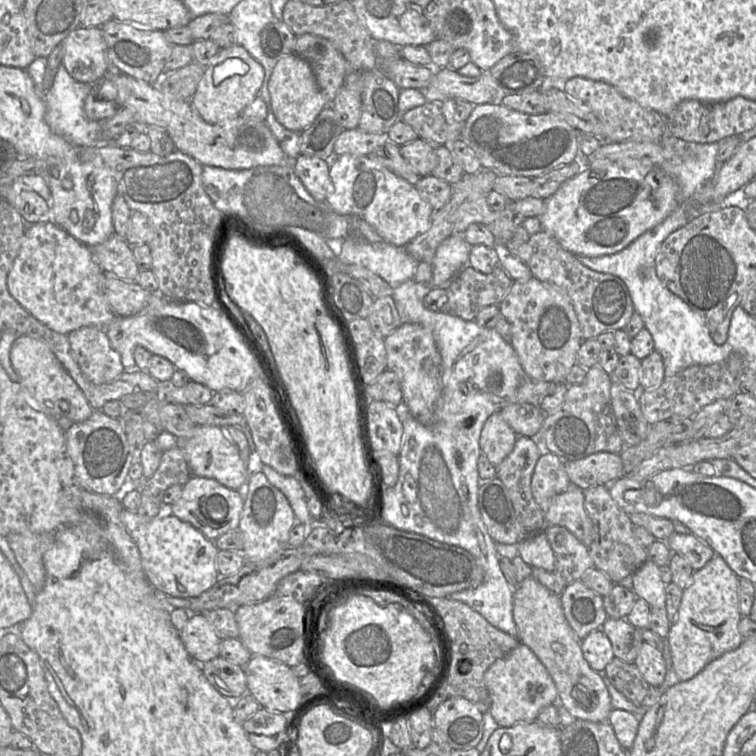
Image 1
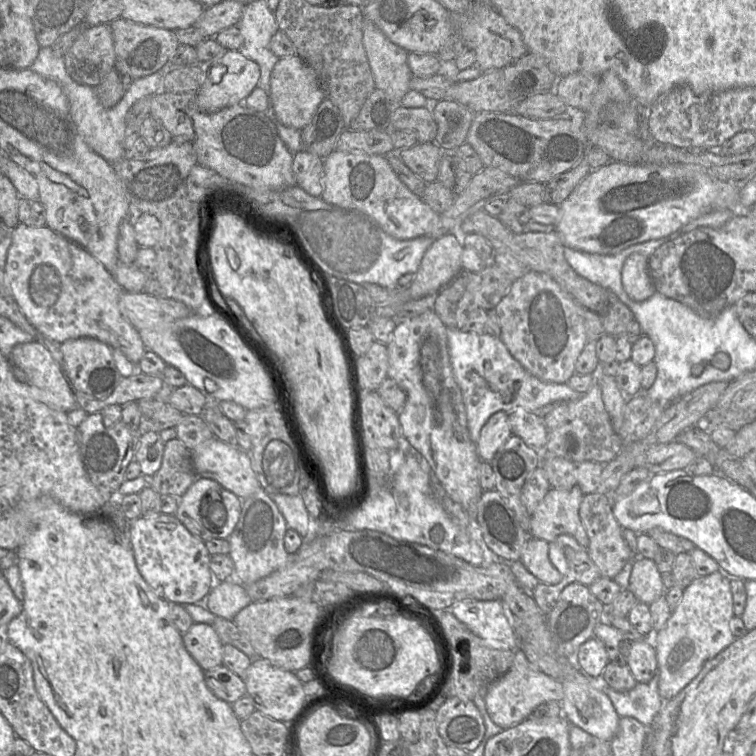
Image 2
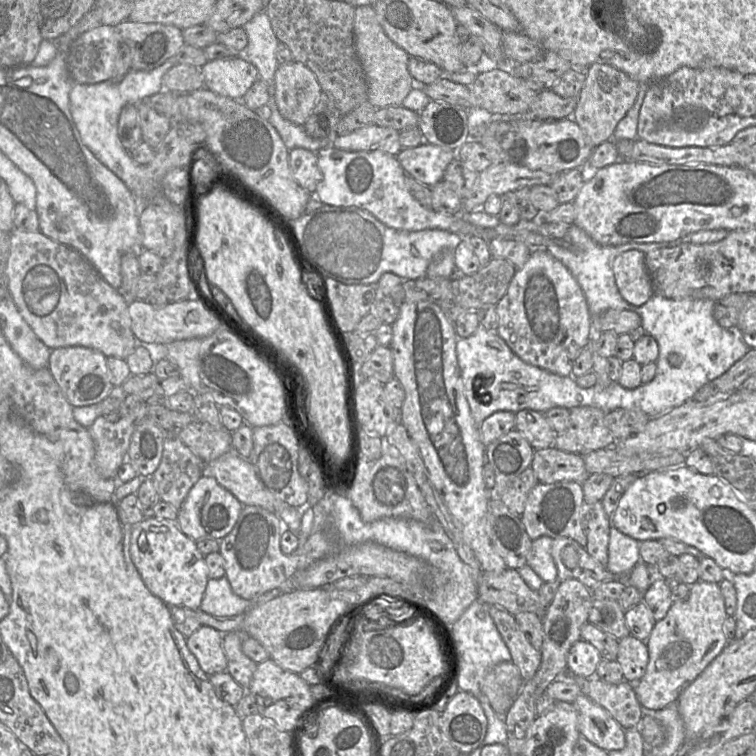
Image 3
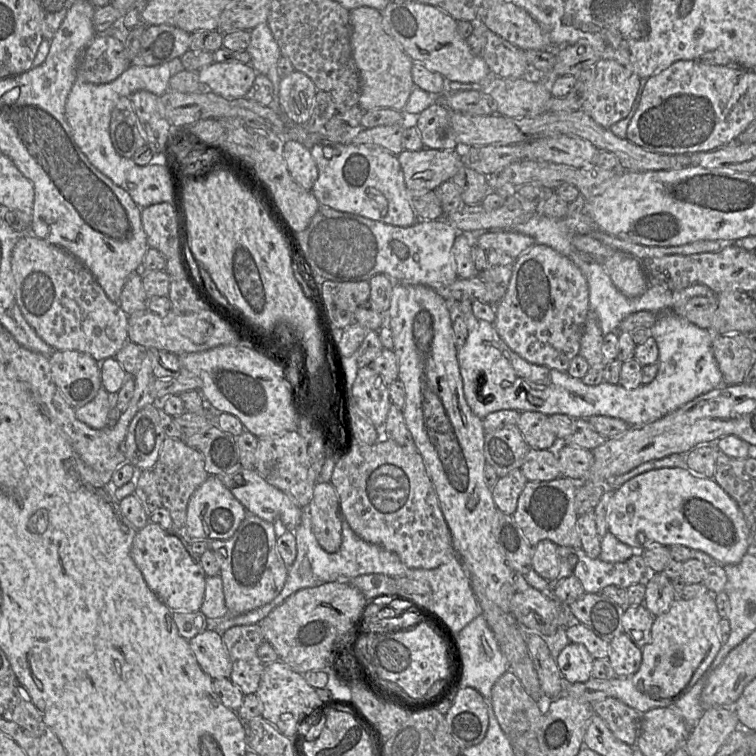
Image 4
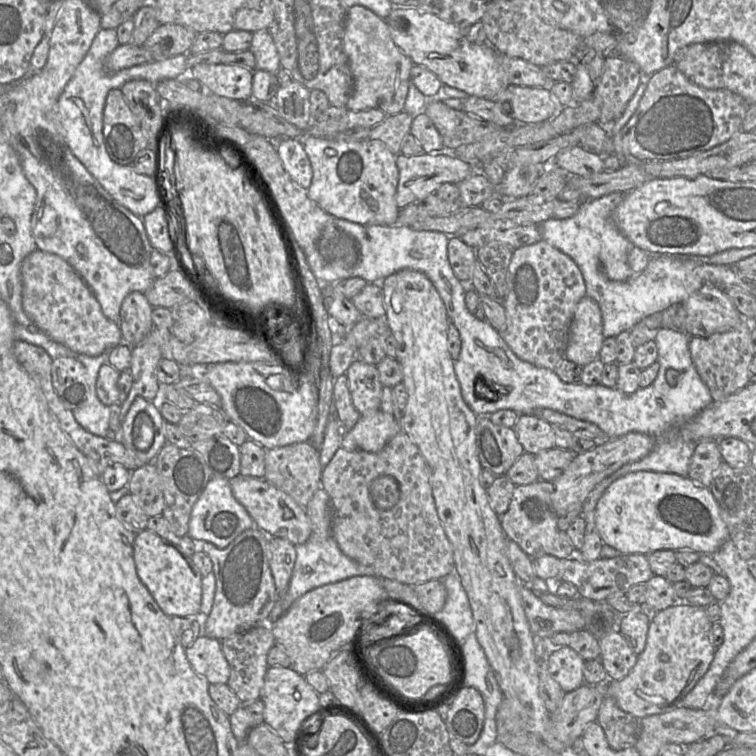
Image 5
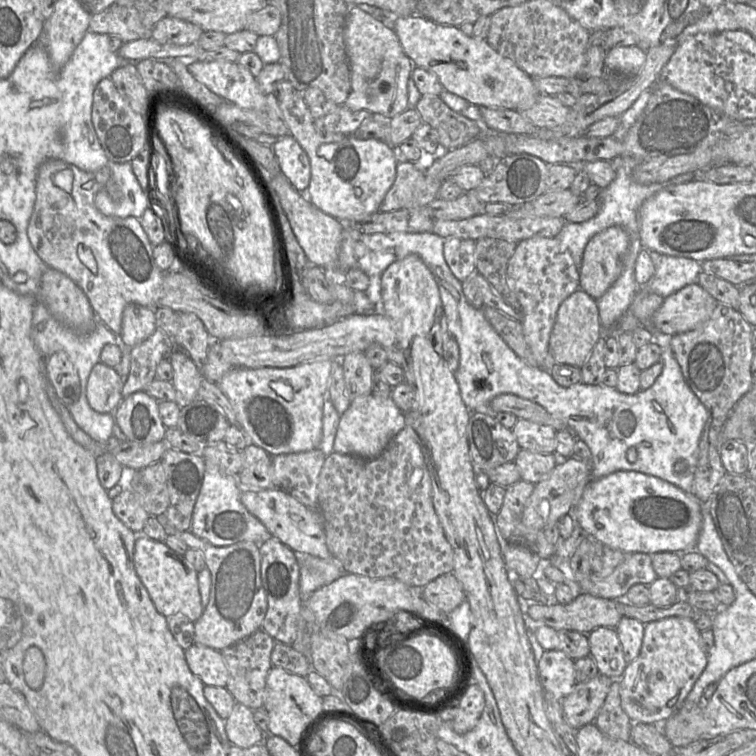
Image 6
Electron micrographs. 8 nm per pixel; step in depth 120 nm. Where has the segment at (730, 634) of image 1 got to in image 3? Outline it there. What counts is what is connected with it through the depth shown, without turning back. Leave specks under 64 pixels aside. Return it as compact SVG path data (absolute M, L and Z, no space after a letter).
M698 581L691 586L687 599L672 604L666 616L654 624L645 641L649 661L644 676L634 684L642 707L657 711L677 702L684 689L728 644L724 635L727 617L724 598L717 583Z

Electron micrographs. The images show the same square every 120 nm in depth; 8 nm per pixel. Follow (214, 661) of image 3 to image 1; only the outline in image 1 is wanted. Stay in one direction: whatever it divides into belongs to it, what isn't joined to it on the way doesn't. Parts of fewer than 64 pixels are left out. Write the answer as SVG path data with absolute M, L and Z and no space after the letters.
M204 613L191 614L180 631L180 638L187 653L199 664L219 656L221 639Z

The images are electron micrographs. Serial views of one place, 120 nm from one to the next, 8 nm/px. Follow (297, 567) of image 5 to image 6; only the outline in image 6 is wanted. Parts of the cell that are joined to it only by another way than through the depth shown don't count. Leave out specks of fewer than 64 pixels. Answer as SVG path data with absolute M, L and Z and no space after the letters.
M305 553L295 554L300 567L299 587L302 602L304 597L310 596L347 573L334 557L321 559Z

